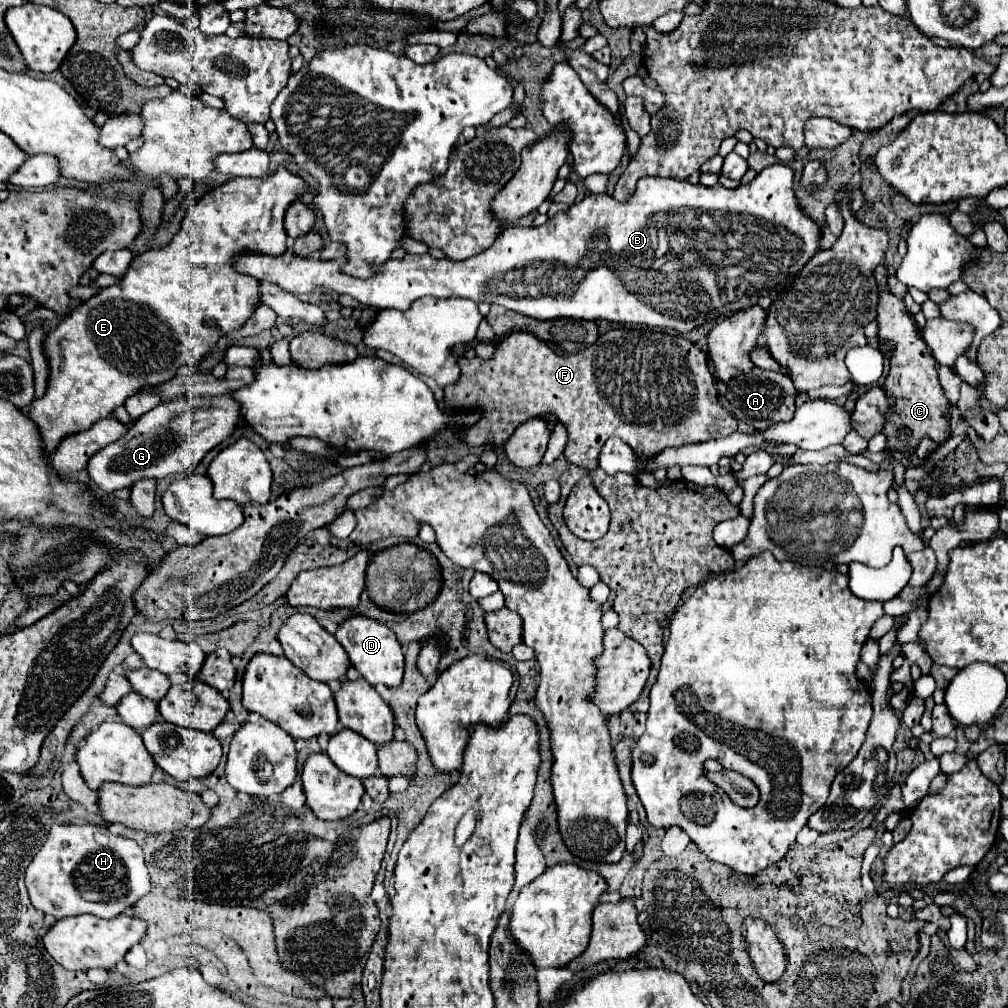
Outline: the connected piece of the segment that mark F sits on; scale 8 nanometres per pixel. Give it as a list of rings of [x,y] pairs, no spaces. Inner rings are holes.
[[[611,329],[603,333],[595,341],[595,345],[589,345],[579,353],[555,353],[539,337],[513,331],[497,345],[491,361],[481,361],[477,357],[469,361],[463,357],[459,359],[459,367],[461,377],[455,385],[449,385],[445,389],[443,405],[453,413],[479,411],[481,419],[475,425],[457,429],[459,439],[469,447],[489,443],[503,445],[523,421],[553,413],[557,421],[563,423],[569,431],[569,441],[565,447],[567,461],[585,469],[595,469],[597,455],[609,437],[619,437],[635,451],[649,457],[665,447],[701,443],[727,437],[737,431],[737,419],[719,405],[713,385],[715,377],[707,369],[707,353],[691,341],[667,333]]]

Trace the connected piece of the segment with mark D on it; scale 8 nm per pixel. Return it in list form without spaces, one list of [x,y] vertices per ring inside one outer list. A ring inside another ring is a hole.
[[[353,615],[337,627],[335,639],[347,651],[347,655],[351,659],[351,665],[371,685],[383,683],[387,687],[395,687],[395,685],[401,683],[401,679],[403,679],[403,649],[397,641],[395,633],[387,625],[383,625],[383,623],[379,623],[371,617],[365,617],[365,615]]]

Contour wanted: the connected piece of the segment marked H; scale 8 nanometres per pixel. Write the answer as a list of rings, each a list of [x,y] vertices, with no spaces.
[[[53,825],[47,841],[25,871],[25,885],[35,909],[55,919],[91,913],[101,919],[113,919],[123,913],[135,893],[131,873],[143,869],[141,847],[127,837],[113,835],[99,825]]]

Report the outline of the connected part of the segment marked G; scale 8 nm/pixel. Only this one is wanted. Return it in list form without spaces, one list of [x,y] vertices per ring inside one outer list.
[[[233,395],[181,397],[159,403],[155,409],[141,415],[121,439],[91,457],[87,465],[89,477],[103,493],[111,495],[117,489],[133,487],[139,479],[163,479],[173,473],[191,473],[207,451],[233,433],[241,417],[239,411],[241,405]]]

